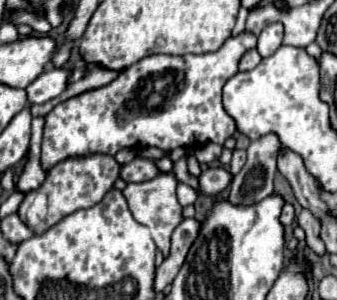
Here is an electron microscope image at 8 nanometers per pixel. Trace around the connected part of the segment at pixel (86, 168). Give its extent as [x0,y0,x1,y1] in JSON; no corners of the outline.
[17,154,121,234]

